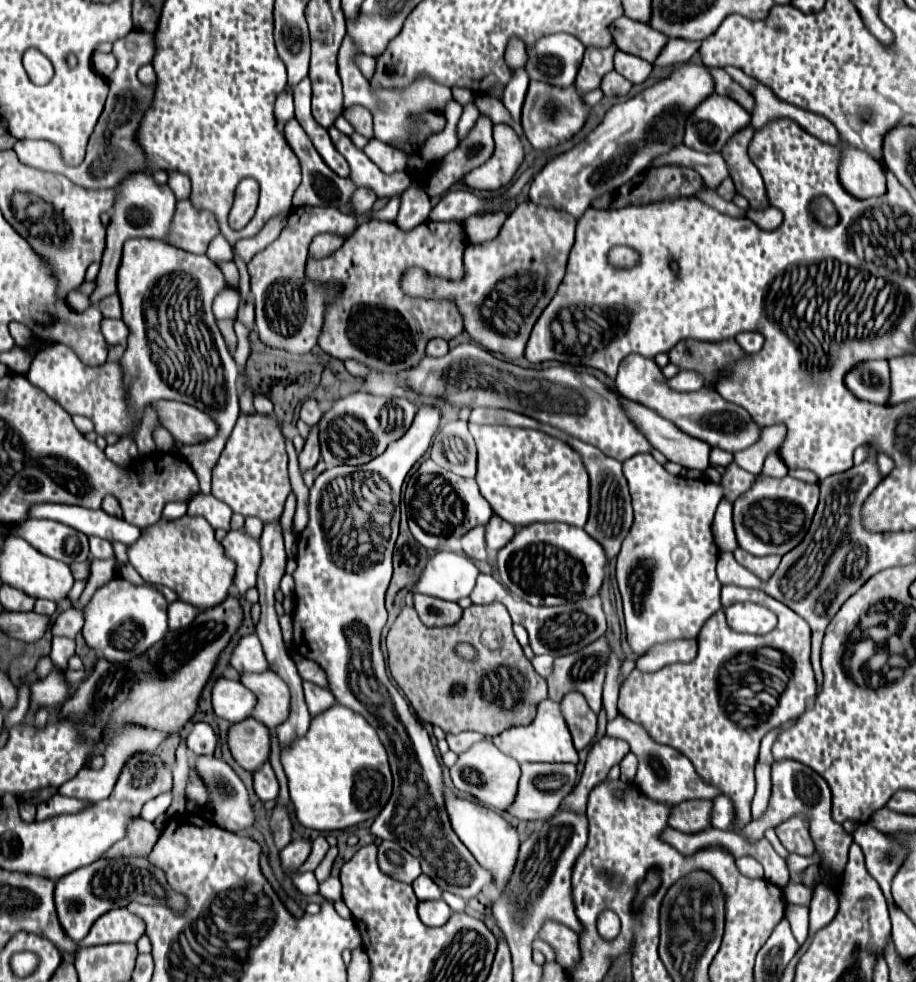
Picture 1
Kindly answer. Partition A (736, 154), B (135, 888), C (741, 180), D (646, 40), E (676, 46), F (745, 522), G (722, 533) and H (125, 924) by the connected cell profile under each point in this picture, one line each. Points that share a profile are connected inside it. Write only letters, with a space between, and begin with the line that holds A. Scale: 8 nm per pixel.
A C
B
D
E
F
G
H

